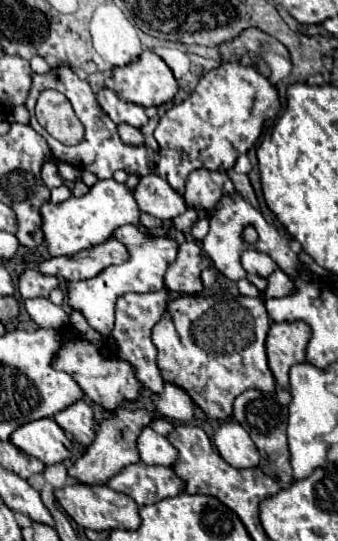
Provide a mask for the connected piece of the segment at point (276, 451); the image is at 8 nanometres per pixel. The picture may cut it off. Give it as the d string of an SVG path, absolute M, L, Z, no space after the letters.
M257 389L241 393L233 401L233 419L243 425L243 429L249 433L249 437L255 441L261 461L265 469L261 469L265 475L273 477L283 489L293 483L291 465L289 465L289 449L287 449L287 407L291 401L291 393L285 389L277 389L273 393L263 393Z

